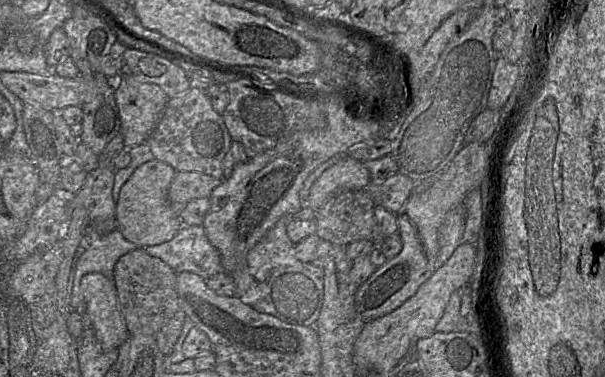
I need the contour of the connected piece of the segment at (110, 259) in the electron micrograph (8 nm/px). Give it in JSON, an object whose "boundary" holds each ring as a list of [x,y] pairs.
{"boundary":[[[87,226],[83,238],[84,253],[76,263],[70,314],[78,313],[84,316],[84,303],[81,293],[81,279],[88,273],[101,273],[112,278],[118,259],[126,253],[137,249],[137,245],[128,241],[122,233],[115,229],[107,235],[98,234]]]}

